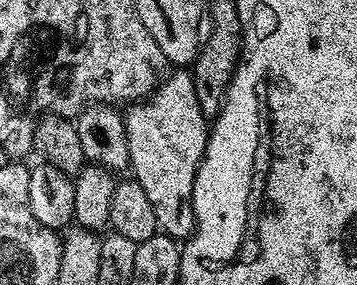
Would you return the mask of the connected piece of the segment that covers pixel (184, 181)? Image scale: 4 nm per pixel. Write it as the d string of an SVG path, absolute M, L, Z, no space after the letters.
M185 67L174 68L172 72L148 97L132 102L123 116L129 169L139 187L147 191L151 207L155 207L158 230L174 239L188 239L192 237L194 227L193 184L205 154L211 125L199 107L192 72Z

